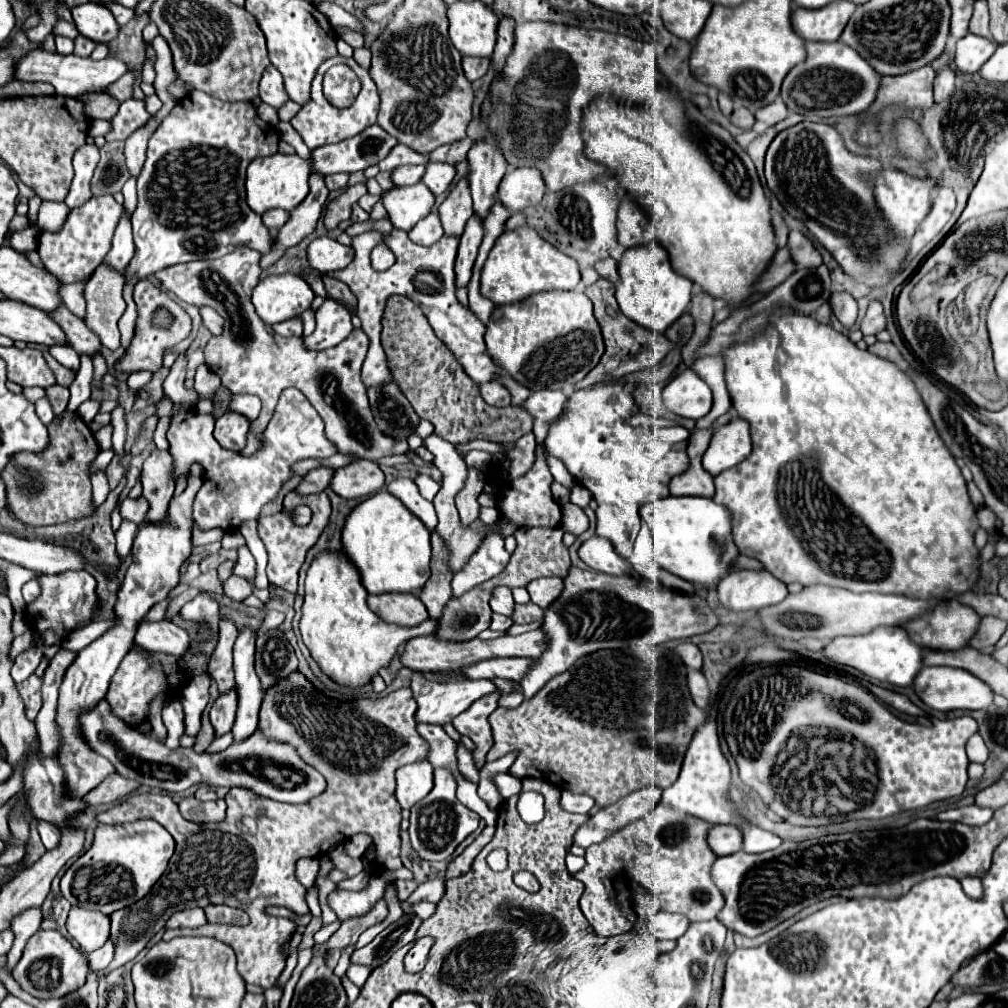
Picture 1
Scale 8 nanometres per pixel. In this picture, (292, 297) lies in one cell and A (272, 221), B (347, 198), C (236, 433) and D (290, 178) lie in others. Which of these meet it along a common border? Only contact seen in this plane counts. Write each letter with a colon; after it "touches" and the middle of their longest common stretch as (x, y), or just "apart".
A: apart
B: apart
C: apart
D: apart

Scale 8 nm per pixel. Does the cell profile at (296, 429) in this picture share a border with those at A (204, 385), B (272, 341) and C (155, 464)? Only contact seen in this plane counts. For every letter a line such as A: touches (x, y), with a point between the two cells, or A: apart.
A: touches (196, 392)
B: touches (312, 406)
C: touches (174, 462)

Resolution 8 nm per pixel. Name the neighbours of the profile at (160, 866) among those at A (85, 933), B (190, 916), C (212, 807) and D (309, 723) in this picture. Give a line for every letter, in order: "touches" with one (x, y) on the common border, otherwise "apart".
A: touches (91, 909)
B: apart
C: apart
D: touches (164, 871)

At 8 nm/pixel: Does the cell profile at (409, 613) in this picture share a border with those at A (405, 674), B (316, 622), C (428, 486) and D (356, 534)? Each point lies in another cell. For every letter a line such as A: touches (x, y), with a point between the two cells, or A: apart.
A: apart
B: touches (389, 622)
C: apart
D: touches (394, 592)

